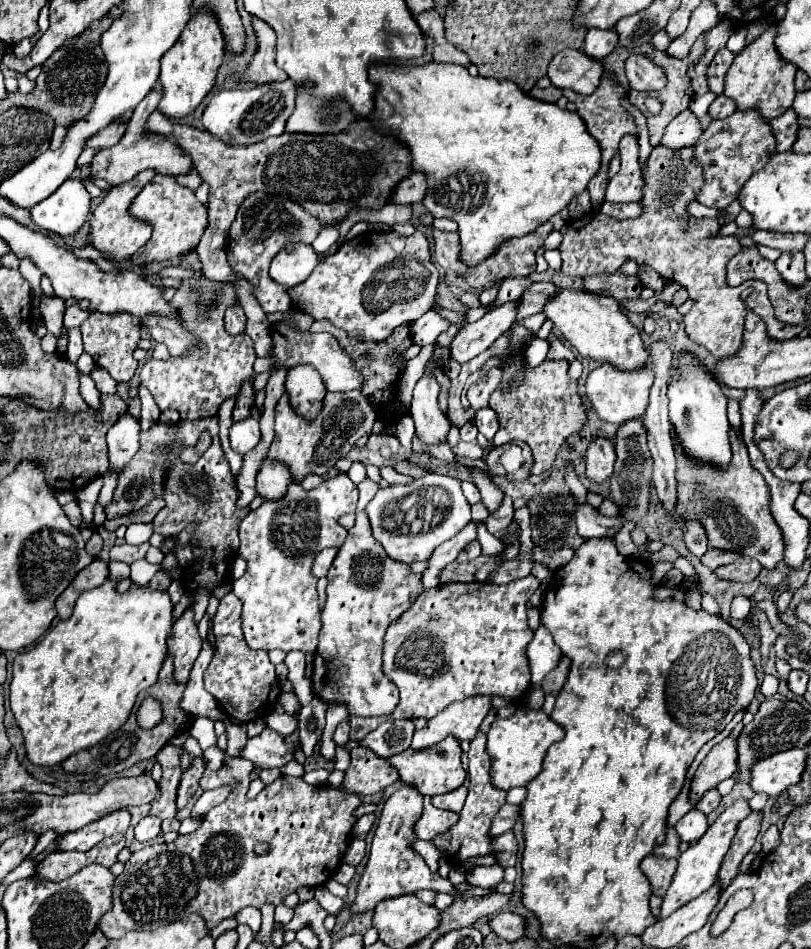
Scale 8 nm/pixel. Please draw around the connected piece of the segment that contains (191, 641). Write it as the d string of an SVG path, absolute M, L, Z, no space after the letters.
M188 608L184 614L174 622L174 632L170 636L170 654L174 654L174 680L186 682L190 668L200 654L202 638L194 620L194 610Z

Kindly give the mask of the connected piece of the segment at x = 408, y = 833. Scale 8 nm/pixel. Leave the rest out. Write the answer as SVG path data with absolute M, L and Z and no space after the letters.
M402 784L384 802L384 808L382 808L376 832L374 832L370 858L368 858L364 874L358 882L356 898L350 906L336 916L336 922L340 928L350 920L350 916L367 910L374 910L376 904L382 900L390 900L390 898L404 896L404 894L414 894L418 890L438 890L438 892L446 892L454 898L462 898L462 900L472 898L470 894L460 894L450 880L444 880L440 874L432 874L430 868L426 866L424 858L410 848L410 842L416 840L414 822L418 820L420 814L422 814L422 794L414 792L414 788L410 788L410 784Z

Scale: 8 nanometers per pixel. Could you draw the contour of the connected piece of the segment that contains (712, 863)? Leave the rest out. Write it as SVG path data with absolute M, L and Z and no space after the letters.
M736 800L732 806L728 806L720 816L718 820L706 830L706 834L694 842L688 850L684 850L678 858L678 868L676 868L676 874L674 874L674 880L670 884L670 890L666 892L664 896L664 902L660 906L660 916L658 918L666 918L670 916L674 910L678 910L680 906L684 906L686 902L694 900L696 896L700 896L702 892L706 892L706 888L710 888L714 884L714 880L718 880L718 872L720 872L720 866L722 866L722 860L730 848L730 842L734 838L734 832L736 832L736 826L750 814L750 806L748 806L748 800Z

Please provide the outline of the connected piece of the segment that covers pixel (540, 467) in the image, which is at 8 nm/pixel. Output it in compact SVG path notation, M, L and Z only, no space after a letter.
M544 360L540 366L526 372L520 388L502 396L498 390L490 398L490 408L496 410L500 420L500 430L494 436L494 446L508 444L512 440L522 440L532 448L534 468L532 474L550 470L560 444L586 422L584 408L580 406L580 396L576 382L568 380L566 360Z

